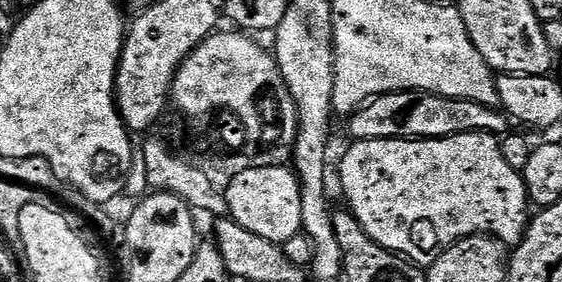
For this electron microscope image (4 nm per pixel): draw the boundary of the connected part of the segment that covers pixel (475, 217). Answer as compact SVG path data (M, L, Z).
M468 132L438 140L359 140L348 146L350 148L341 160L341 192L349 203L346 204L348 211L352 212L359 226L363 226L365 233L375 242L379 242L379 246L383 246L388 252L404 256L406 260L418 266L433 264L453 244L468 236L492 236L494 240L499 240L506 246L516 246L529 229L531 205L525 189L525 177L522 173L511 170L511 166L507 166L507 161L503 159L500 139L492 132Z

